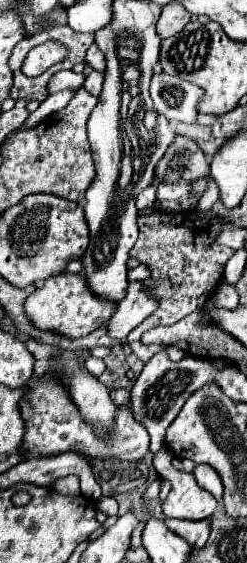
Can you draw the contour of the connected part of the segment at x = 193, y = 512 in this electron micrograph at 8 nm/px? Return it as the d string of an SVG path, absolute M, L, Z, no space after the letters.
M161 449L159 453L155 453L153 465L157 473L169 479L171 483L171 493L163 501L163 513L167 517L197 521L197 519L205 519L213 515L217 507L215 497L203 487L199 487L193 473L175 469L171 465L171 453L167 449Z

